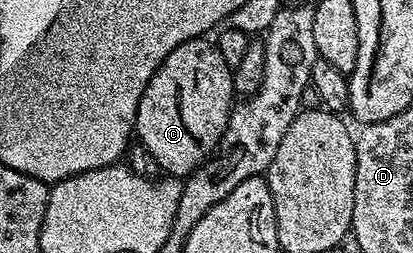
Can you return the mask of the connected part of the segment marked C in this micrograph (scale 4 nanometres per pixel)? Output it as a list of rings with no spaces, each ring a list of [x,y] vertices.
[[[200,38],[181,42],[181,46],[177,46],[177,50],[173,50],[173,54],[165,58],[165,62],[161,62],[153,78],[149,78],[149,86],[145,86],[141,94],[134,135],[171,178],[186,178],[209,159],[219,145],[219,139],[225,134],[225,126],[237,100],[233,70],[227,65],[225,58],[221,58],[218,43],[211,41],[210,44],[209,41],[210,39]]]

